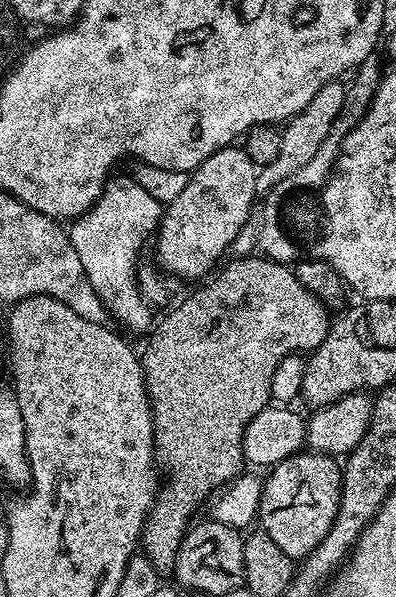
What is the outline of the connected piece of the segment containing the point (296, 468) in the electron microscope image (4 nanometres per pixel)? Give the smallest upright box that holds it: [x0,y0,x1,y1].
[257,451,343,559]

